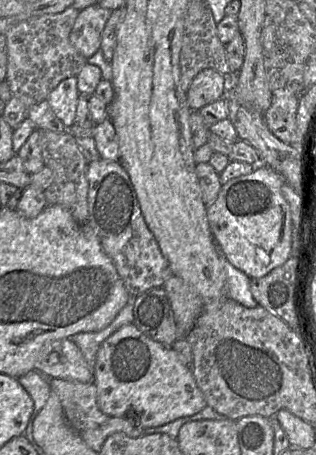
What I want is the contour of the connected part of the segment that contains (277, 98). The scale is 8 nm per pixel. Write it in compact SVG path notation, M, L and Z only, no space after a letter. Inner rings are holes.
M288 90L272 94L269 108L264 113L267 127L283 143L290 144L296 130L299 97Z

